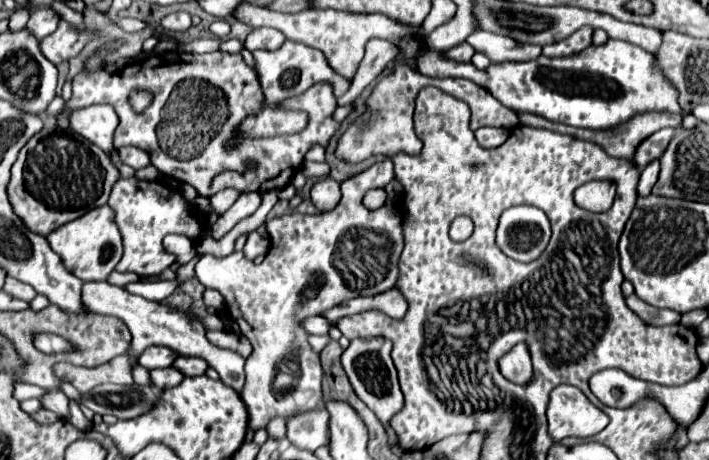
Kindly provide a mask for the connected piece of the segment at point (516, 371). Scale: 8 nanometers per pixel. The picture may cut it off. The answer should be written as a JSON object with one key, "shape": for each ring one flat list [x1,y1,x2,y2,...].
{"shape":[[523,344,513,346,505,356,499,360,501,374,507,380,513,380,517,384,527,384,531,380,531,356,529,350]]}

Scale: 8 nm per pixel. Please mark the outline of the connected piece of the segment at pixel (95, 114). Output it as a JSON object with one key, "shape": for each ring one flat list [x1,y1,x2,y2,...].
{"shape":[[97,104,75,110,69,122,77,134,97,144,111,158,111,154,115,152,113,132,117,128,117,114,113,112,113,108,109,108,109,104]]}

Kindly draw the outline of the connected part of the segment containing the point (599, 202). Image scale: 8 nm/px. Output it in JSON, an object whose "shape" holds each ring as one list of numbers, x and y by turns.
{"shape":[[587,182,575,190,575,204,591,210,591,212,605,212,611,208,615,198,615,184,613,182]]}

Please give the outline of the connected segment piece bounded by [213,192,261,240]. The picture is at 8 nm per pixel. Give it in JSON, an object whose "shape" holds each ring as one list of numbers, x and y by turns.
{"shape":[[253,192,241,194,237,198,237,202,225,214,221,214,219,220,213,224,213,238,221,240,237,222,241,222,243,218,251,216,259,208,259,204,261,204,261,196,259,194,253,194]]}

